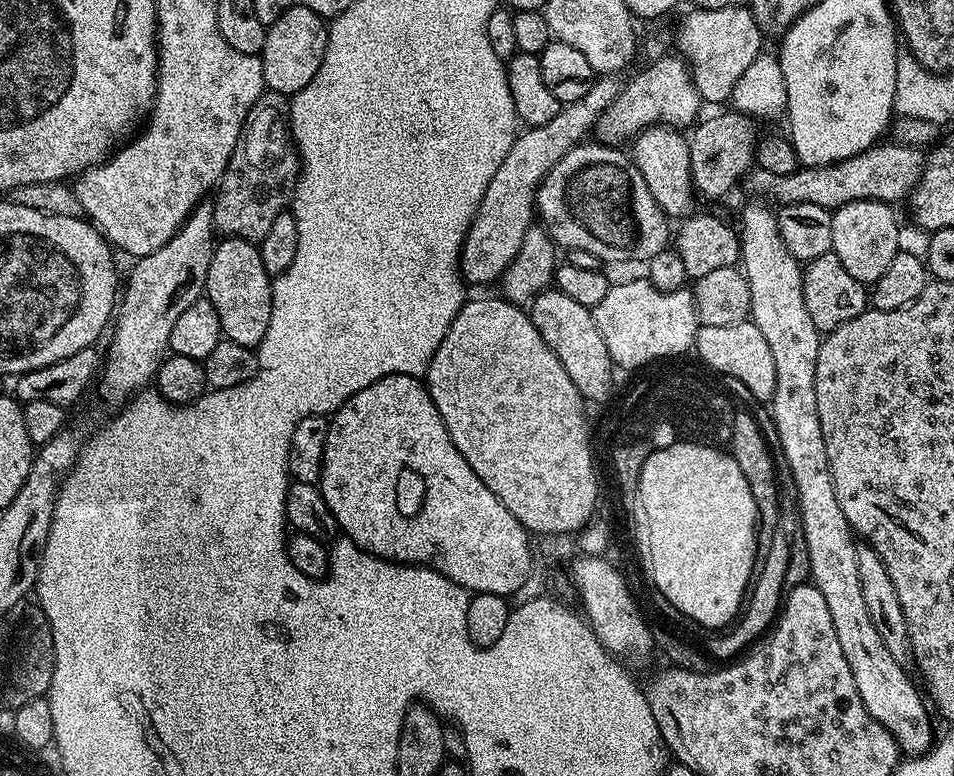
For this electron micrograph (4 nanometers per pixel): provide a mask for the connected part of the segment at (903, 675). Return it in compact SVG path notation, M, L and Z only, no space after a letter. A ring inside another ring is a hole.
M752 203L756 204L748 204L740 212L739 267L750 286L751 323L762 330L762 338L766 338L766 346L770 346L774 357L776 381L770 411L782 442L782 454L786 454L783 467L792 475L791 485L800 507L806 550L810 550L810 580L822 598L826 598L826 610L830 610L830 622L834 622L834 634L838 634L842 654L846 654L862 706L870 718L878 721L894 738L901 753L919 756L929 751L934 743L932 720L908 677L909 669L894 662L894 654L890 654L870 619L870 609L862 598L862 582L858 579L858 540L848 525L846 514L842 514L842 506L838 506L838 494L834 494L834 482L830 478L830 462L826 458L826 442L818 422L818 398L814 390L822 333L814 326L806 311L806 300L802 298L802 264L786 250L776 212L767 203Z

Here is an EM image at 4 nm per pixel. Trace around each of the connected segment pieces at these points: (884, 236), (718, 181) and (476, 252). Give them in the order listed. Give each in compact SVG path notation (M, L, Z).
M855 200L832 212L832 251L846 271L865 286L875 284L894 262L898 246L901 221L896 220L893 205L880 200Z
M727 111L720 112L717 116L710 117L709 120L701 119L691 129L691 132L693 131L692 136L690 132L687 137L688 149L690 150L692 186L699 195L701 192L708 200L716 200L719 196L726 195L735 184L737 187L743 181L749 169L753 167L756 155L757 121L742 112Z
M601 75L593 80L590 90L586 90L578 102L563 105L560 112L554 114L553 120L546 122L546 126L525 127L517 135L516 141L510 146L510 154L502 158L502 166L498 166L494 178L490 178L490 186L486 186L486 194L482 194L474 222L460 247L460 274L469 285L492 284L495 280L497 283L510 262L514 262L522 246L522 238L526 238L529 228L534 224L536 191L540 183L571 148L587 137L584 136L587 132L595 129L596 121L606 106L610 106L612 99L620 93L621 85L612 80L615 79L611 75Z

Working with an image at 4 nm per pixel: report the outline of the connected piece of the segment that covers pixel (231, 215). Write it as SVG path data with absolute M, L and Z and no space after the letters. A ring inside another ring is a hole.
M265 91L264 95L258 98L258 102L254 102L252 113L248 115L242 134L234 146L234 154L214 192L216 200L214 199L212 204L212 221L216 223L216 231L221 237L237 236L243 240L262 241L266 238L274 218L278 218L278 214L291 205L292 193L296 190L302 165L290 131L289 103L289 97L281 92L270 91Z

